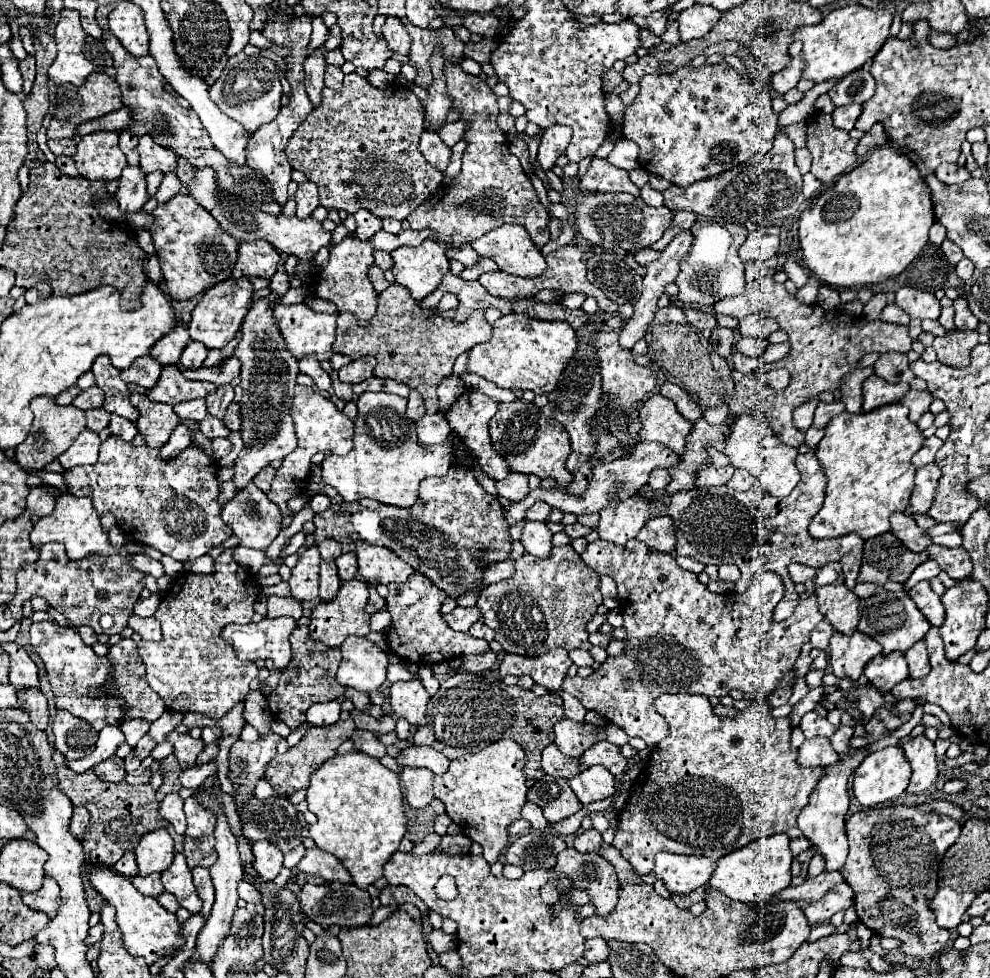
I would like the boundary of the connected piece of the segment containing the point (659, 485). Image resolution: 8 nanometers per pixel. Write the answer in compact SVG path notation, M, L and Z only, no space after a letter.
M660 469L660 471L652 471L652 475L648 479L648 485L652 489L664 489L670 481L672 481L672 477L670 477L668 469Z

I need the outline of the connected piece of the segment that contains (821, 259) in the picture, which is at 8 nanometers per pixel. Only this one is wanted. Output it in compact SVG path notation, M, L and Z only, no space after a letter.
M880 147L862 165L840 175L832 187L834 189L814 199L800 215L800 249L812 275L840 289L860 289L900 275L924 249L928 231L936 221L930 187L910 157L894 147Z

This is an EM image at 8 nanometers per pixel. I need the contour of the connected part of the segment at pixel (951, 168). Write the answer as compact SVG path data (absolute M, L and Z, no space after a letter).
M942 163L938 165L936 169L936 177L946 183L946 185L952 185L952 183L962 183L966 179L970 179L970 173L966 167L958 167L956 163Z

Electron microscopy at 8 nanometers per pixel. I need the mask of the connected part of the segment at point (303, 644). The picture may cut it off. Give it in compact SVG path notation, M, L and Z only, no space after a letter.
M296 627L296 631L290 635L290 643L292 643L292 661L280 673L280 683L268 697L268 707L276 719L284 721L290 729L296 729L306 721L306 711L314 703L334 701L344 695L346 687L336 683L336 671L342 659L340 649L330 649L324 643L314 641L308 633L308 627Z

